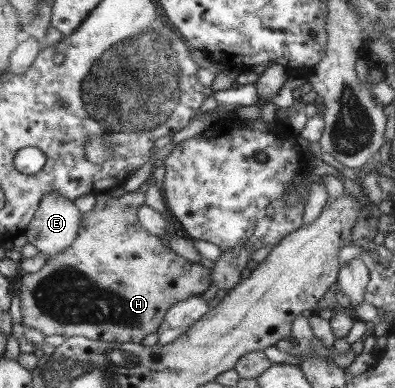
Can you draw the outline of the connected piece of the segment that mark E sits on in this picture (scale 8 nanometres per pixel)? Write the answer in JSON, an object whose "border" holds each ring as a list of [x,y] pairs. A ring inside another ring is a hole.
{"border":[[[55,193],[44,195],[32,221],[24,231],[24,237],[30,245],[34,245],[44,255],[44,259],[48,260],[62,253],[73,243],[80,229],[81,214],[81,211],[78,211],[78,208],[74,207],[73,202],[69,199],[64,199]]]}

